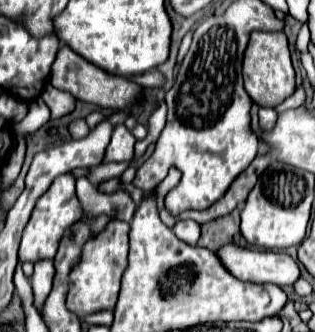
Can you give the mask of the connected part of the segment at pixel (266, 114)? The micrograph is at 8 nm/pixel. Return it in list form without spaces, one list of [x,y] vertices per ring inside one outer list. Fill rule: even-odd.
[[[273,108],[259,109],[259,124],[265,131],[271,130],[277,121],[277,112]]]

